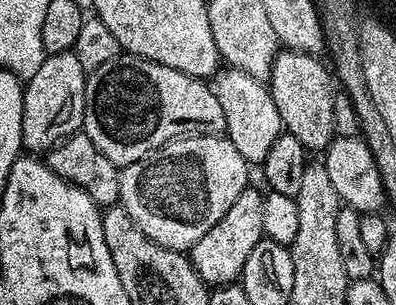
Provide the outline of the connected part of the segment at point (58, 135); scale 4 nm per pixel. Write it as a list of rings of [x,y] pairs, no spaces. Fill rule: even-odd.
[[[74,51],[46,55],[45,61],[24,85],[22,149],[29,154],[47,154],[85,127],[85,81],[87,73]]]

